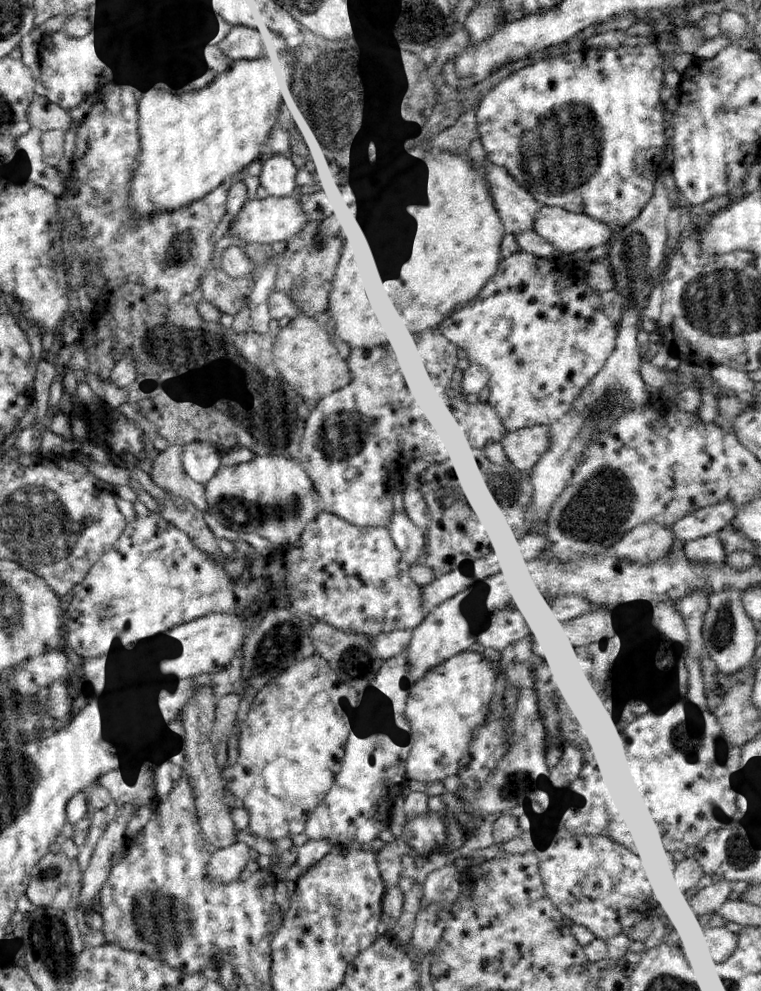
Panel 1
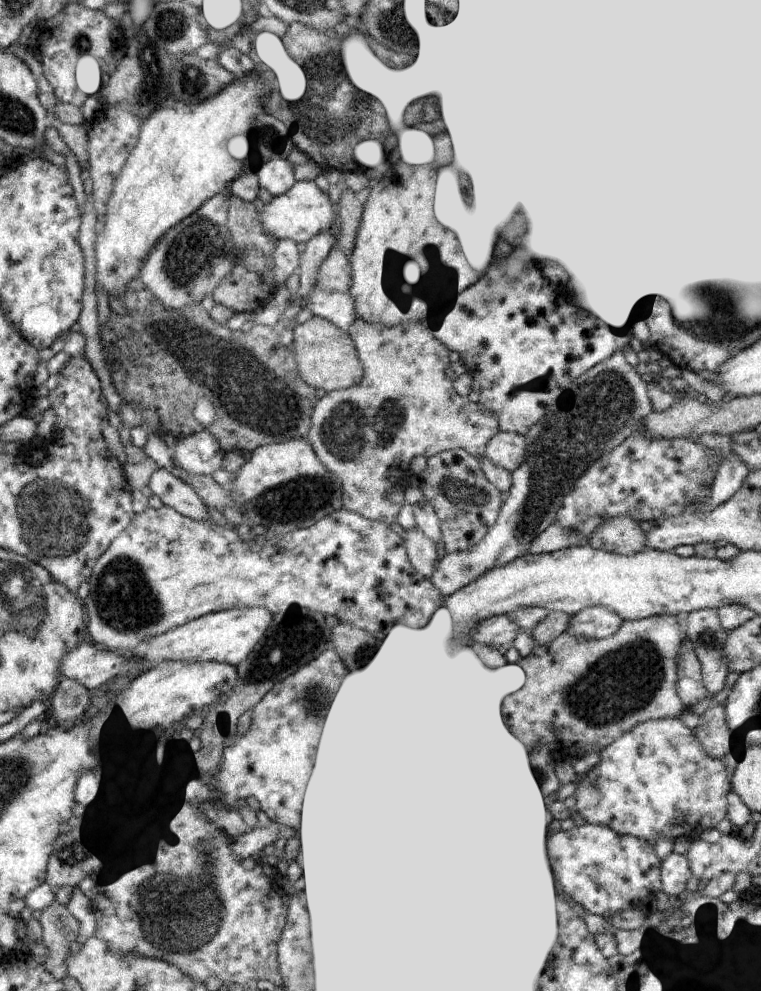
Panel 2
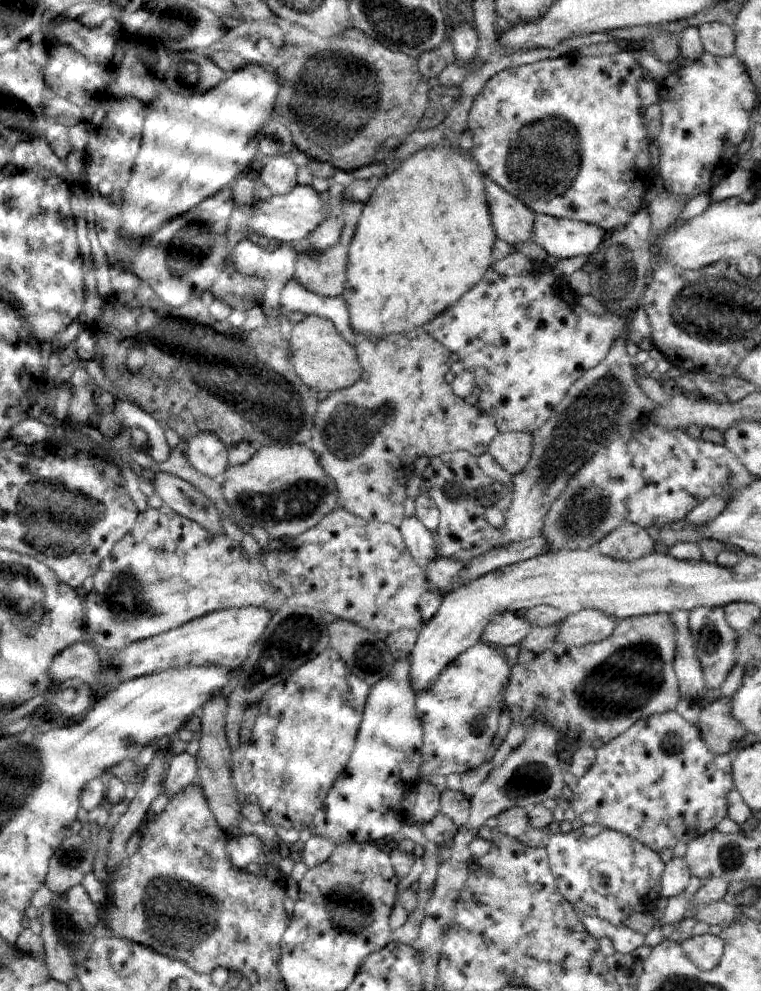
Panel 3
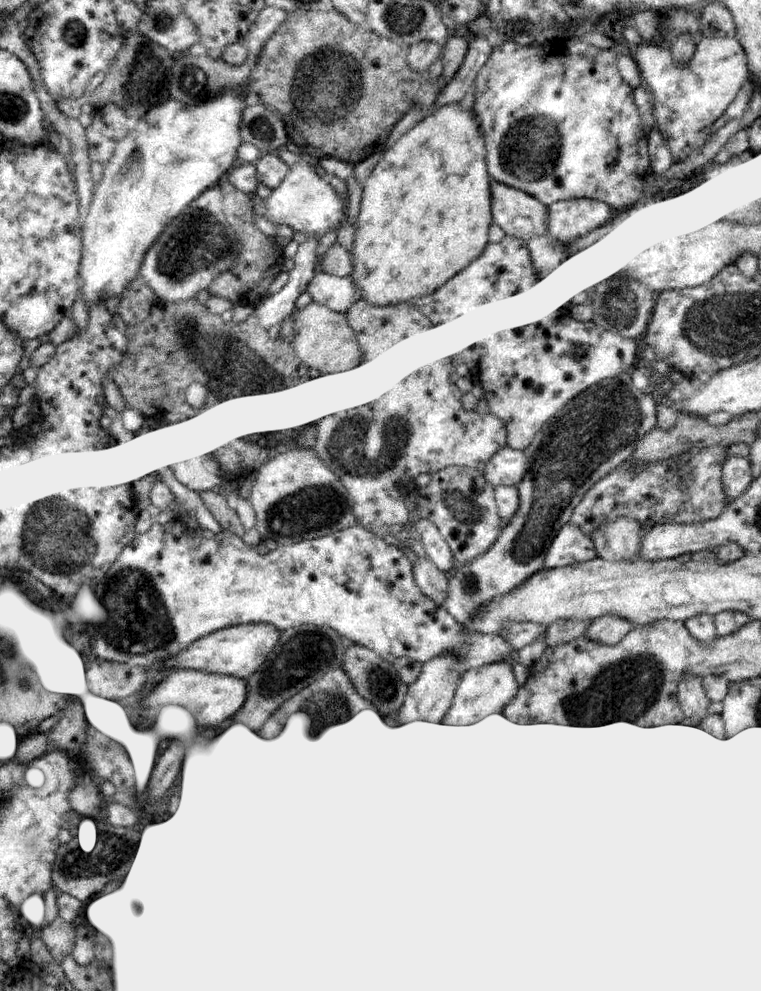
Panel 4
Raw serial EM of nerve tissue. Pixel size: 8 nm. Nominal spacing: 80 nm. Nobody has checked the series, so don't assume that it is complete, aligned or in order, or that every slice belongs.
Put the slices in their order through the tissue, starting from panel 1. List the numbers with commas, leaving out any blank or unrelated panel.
1, 3, 2, 4

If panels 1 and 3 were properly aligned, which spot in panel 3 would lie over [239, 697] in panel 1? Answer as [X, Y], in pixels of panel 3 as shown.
[254, 690]

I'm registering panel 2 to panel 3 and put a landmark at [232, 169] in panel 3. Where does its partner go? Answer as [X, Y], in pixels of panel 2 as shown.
[232, 169]

